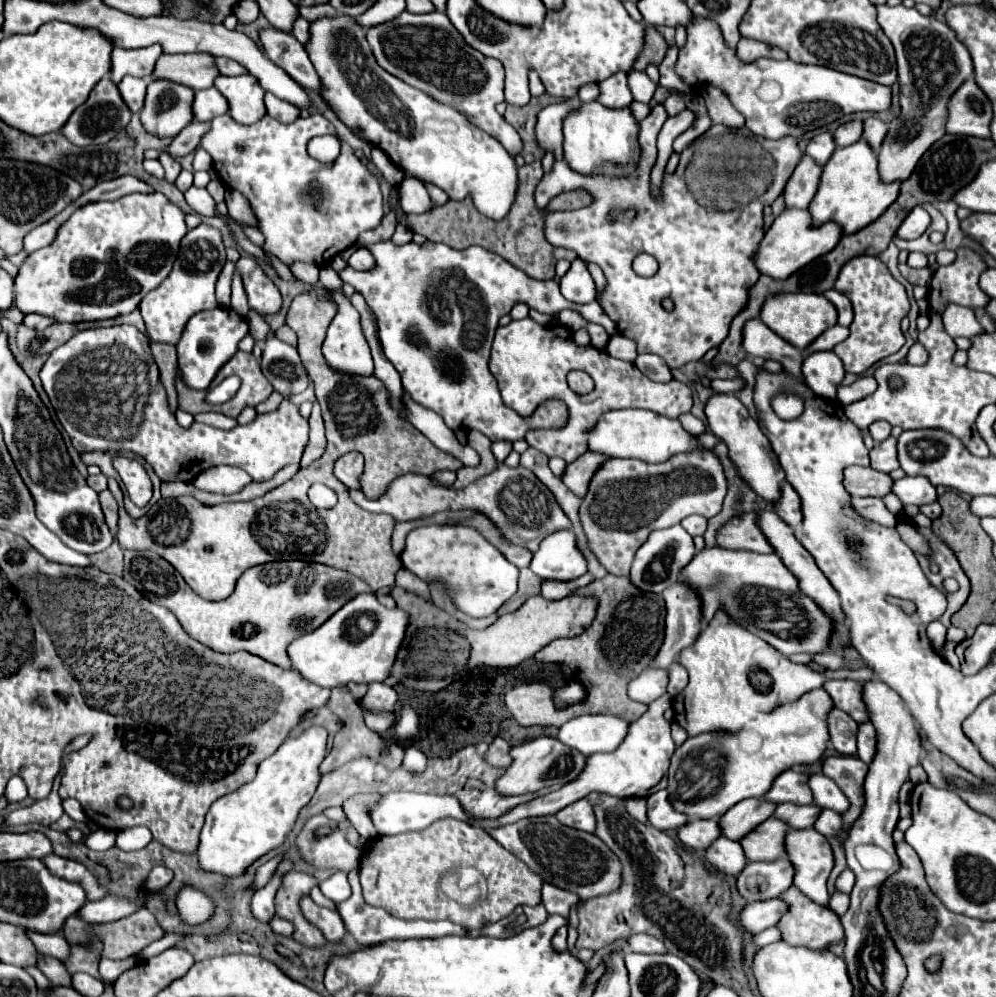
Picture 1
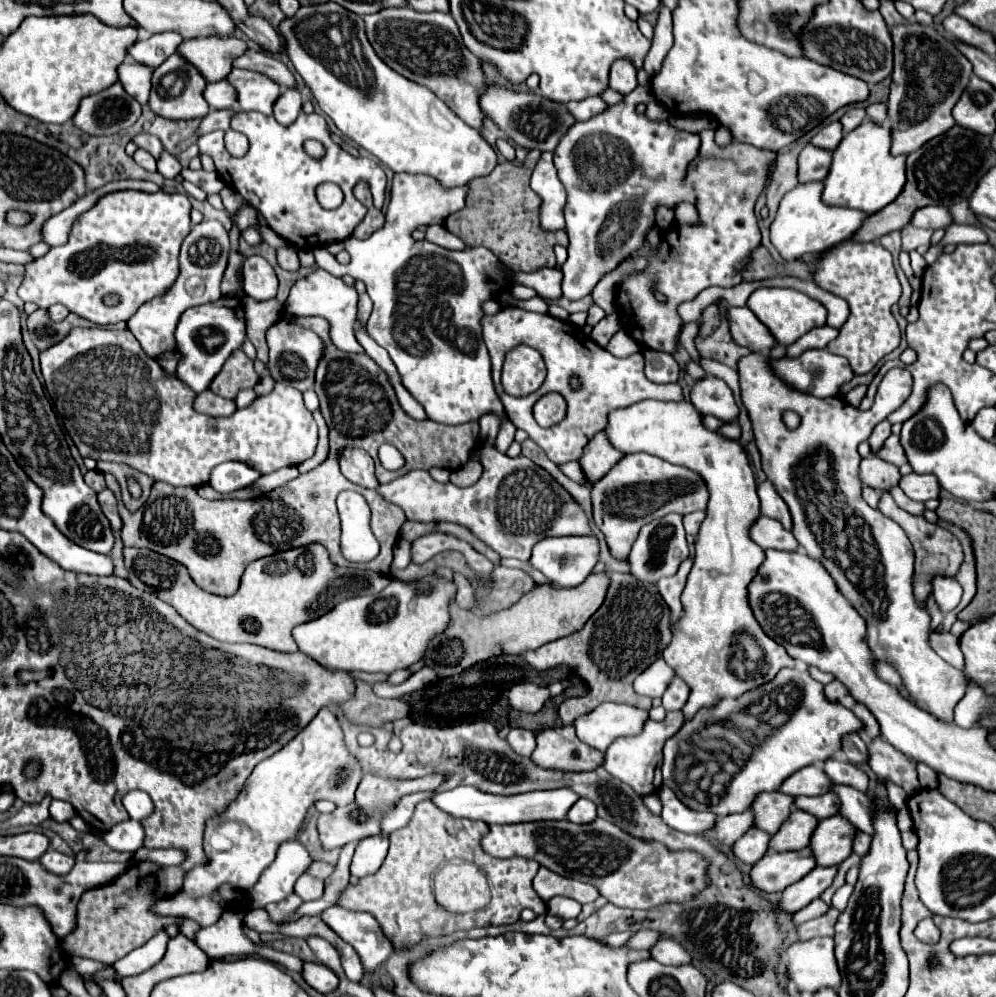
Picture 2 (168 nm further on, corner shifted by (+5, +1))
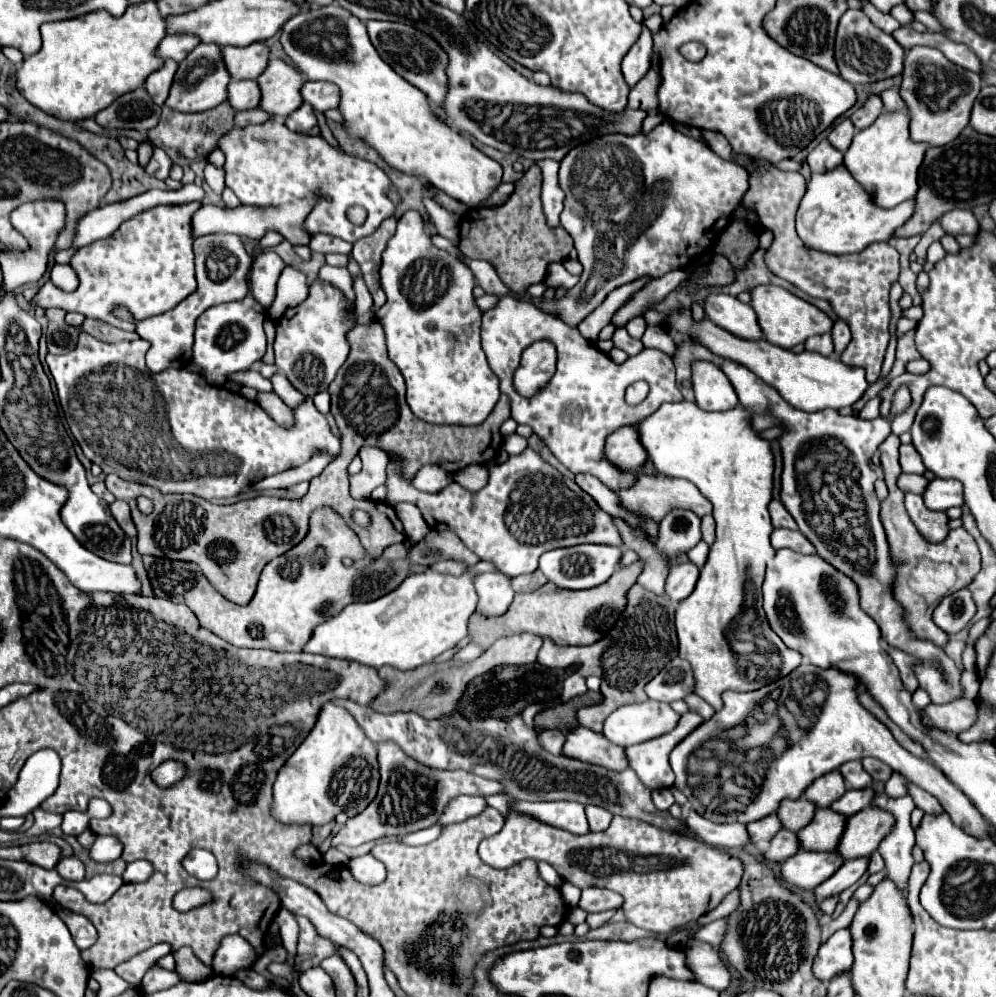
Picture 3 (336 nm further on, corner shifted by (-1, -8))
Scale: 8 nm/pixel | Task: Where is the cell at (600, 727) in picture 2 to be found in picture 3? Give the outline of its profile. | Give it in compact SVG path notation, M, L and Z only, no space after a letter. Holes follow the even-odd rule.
M648 699L644 703L632 703L616 709L604 723L604 735L616 745L636 745L648 739L660 737L676 727L680 713L668 703Z

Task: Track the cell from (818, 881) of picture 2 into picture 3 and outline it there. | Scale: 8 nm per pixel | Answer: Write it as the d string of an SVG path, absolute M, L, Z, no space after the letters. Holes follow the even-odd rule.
M858 857L858 859L850 859L846 861L828 881L824 881L820 887L814 889L818 899L830 897L830 895L838 895L844 889L848 889L850 885L854 885L868 869L868 857Z

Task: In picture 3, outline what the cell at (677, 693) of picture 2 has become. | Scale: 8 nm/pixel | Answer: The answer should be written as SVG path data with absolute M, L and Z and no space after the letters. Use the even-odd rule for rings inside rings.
M690 695L688 699L684 699L686 703L688 703L688 707L690 707L690 711L696 711L696 713L700 713L704 719L710 719L712 715L714 715L714 709L702 699L702 697L698 697L698 695Z

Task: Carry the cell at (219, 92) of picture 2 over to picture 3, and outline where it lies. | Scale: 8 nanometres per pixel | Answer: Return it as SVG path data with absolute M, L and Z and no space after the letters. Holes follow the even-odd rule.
M254 79L232 81L228 85L228 101L238 111L256 109L260 105L260 99L262 99L262 91L258 87L258 81Z

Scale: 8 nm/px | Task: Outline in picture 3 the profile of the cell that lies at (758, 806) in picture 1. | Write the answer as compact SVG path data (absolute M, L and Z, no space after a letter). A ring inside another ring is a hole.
M784 799L780 803L778 817L780 817L784 829L800 831L802 827L806 827L812 821L814 811L816 811L816 805L812 801L808 801L808 799L796 799L796 801Z

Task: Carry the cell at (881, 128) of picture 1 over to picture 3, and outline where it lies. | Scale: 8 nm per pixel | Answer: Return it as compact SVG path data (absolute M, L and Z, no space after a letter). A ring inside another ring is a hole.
M890 87L882 93L882 101L884 101L884 111L902 111L906 107L904 99L898 93L898 87Z

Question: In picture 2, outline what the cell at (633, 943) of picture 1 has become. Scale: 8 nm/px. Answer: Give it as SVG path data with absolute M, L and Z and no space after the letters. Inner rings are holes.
M670 938L658 940L648 952L660 964L690 964L690 954Z

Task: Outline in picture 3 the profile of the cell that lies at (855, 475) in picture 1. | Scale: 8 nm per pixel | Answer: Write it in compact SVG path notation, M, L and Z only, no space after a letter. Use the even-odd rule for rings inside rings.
M902 473L900 479L898 479L898 485L900 485L900 489L904 493L910 491L910 493L922 495L924 489L926 489L926 485L928 485L928 479L924 475L906 475L906 473Z

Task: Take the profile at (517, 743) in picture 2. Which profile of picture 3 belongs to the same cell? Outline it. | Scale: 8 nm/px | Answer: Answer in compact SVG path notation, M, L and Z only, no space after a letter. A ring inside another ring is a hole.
M560 729L544 731L544 733L540 733L538 737L540 737L540 745L544 745L544 749L548 749L550 753L560 755L562 745L564 745L564 741L566 741L566 735L564 735Z

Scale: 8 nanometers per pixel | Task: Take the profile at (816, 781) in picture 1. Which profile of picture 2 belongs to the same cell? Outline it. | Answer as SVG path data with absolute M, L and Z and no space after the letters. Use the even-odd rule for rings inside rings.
M830 786L830 792L838 796L838 816L854 824L858 830L870 834L870 800L864 792L858 792L850 786Z

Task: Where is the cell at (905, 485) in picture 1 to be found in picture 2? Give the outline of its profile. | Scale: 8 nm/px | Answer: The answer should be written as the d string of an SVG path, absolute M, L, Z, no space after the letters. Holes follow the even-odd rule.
M912 472L908 476L902 476L898 486L910 500L916 500L916 502L926 502L930 498L938 498L938 492L940 492L938 480L934 480L934 476L930 476L930 474Z

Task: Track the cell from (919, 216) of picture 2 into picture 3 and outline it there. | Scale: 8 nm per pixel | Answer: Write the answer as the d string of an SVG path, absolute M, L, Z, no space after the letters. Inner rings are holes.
M956 209L946 213L944 217L940 217L940 225L944 227L946 233L950 235L958 235L958 233L968 233L968 235L976 235L980 231L980 223L974 217L972 211L968 209Z

